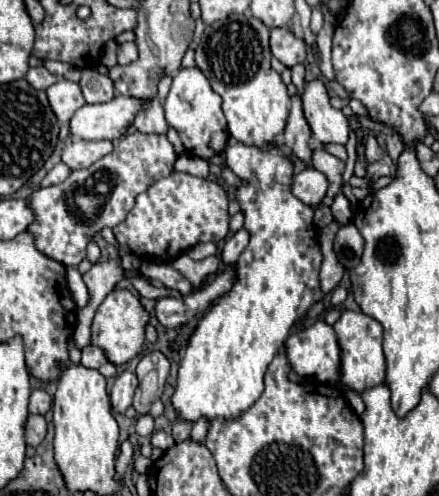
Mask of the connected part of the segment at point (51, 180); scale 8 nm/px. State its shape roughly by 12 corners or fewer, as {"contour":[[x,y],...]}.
{"contour":[[56,164],[46,178],[42,188],[62,184],[70,170],[66,164]]}

